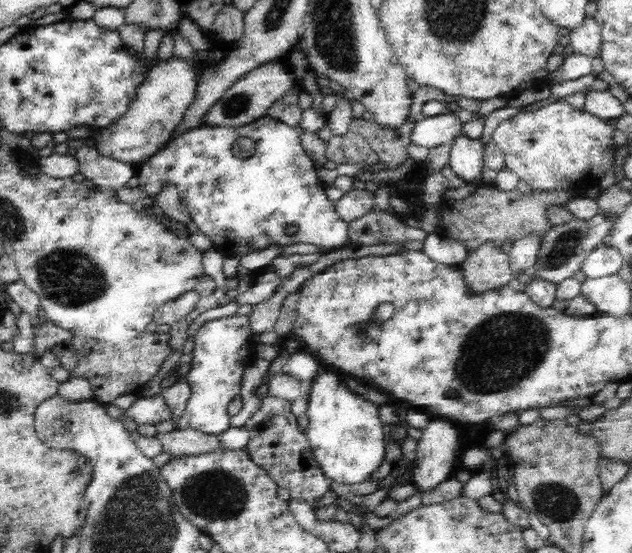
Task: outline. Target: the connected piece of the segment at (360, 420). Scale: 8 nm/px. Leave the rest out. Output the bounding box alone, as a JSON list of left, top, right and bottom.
[305,368,386,486]

